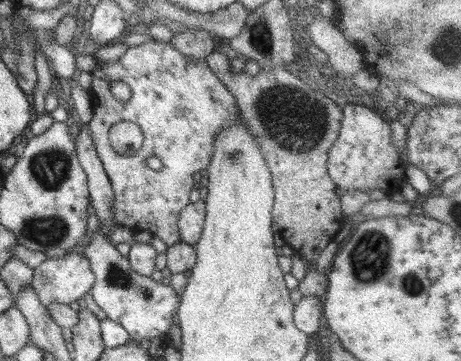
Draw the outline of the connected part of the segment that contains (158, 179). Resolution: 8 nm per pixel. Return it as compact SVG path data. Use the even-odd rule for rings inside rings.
M149 40L143 44L131 46L120 56L118 61L104 63L96 58L96 65L90 71L92 85L88 89L93 105L93 117L87 124L90 127L90 137L94 143L96 153L106 174L110 178L114 190L114 222L126 226L132 231L150 231L171 246L180 242L178 218L180 213L191 202L189 195L194 188L192 175L207 169L212 153L214 153L214 139L224 127L232 127L238 123L239 109L233 96L224 83L220 82L209 69L206 61L194 62L187 59L180 51L176 51L169 42ZM124 81L130 86L131 97L124 103L114 99L110 93L110 82ZM132 121L142 129L144 141L140 150L132 156L123 156L114 151L109 140L109 129L116 122ZM148 157L158 157L162 161L160 170L152 170L147 166Z

